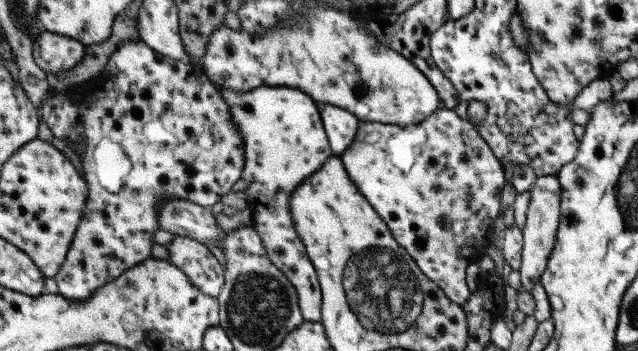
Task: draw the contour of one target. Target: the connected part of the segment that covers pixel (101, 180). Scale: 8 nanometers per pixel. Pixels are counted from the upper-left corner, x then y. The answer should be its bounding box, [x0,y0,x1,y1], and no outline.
[38,40,243,302]

